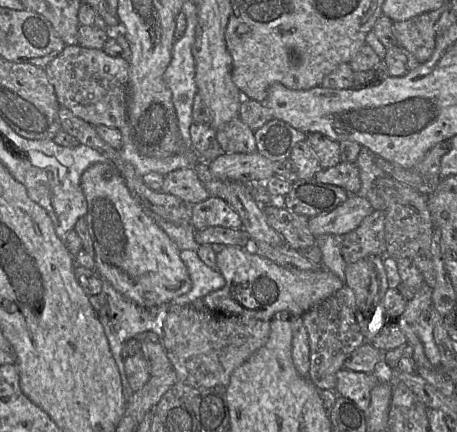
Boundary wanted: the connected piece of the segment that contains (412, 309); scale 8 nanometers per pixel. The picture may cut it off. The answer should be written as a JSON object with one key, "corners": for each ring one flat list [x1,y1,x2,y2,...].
{"corners":[[424,285,416,291,415,296,409,302,407,302,406,309,403,315,399,318,405,320,415,331,420,341,423,344,425,355,429,362,438,368,441,365,440,353,434,341,434,327,441,321,441,315,436,311,432,302,432,288]]}

